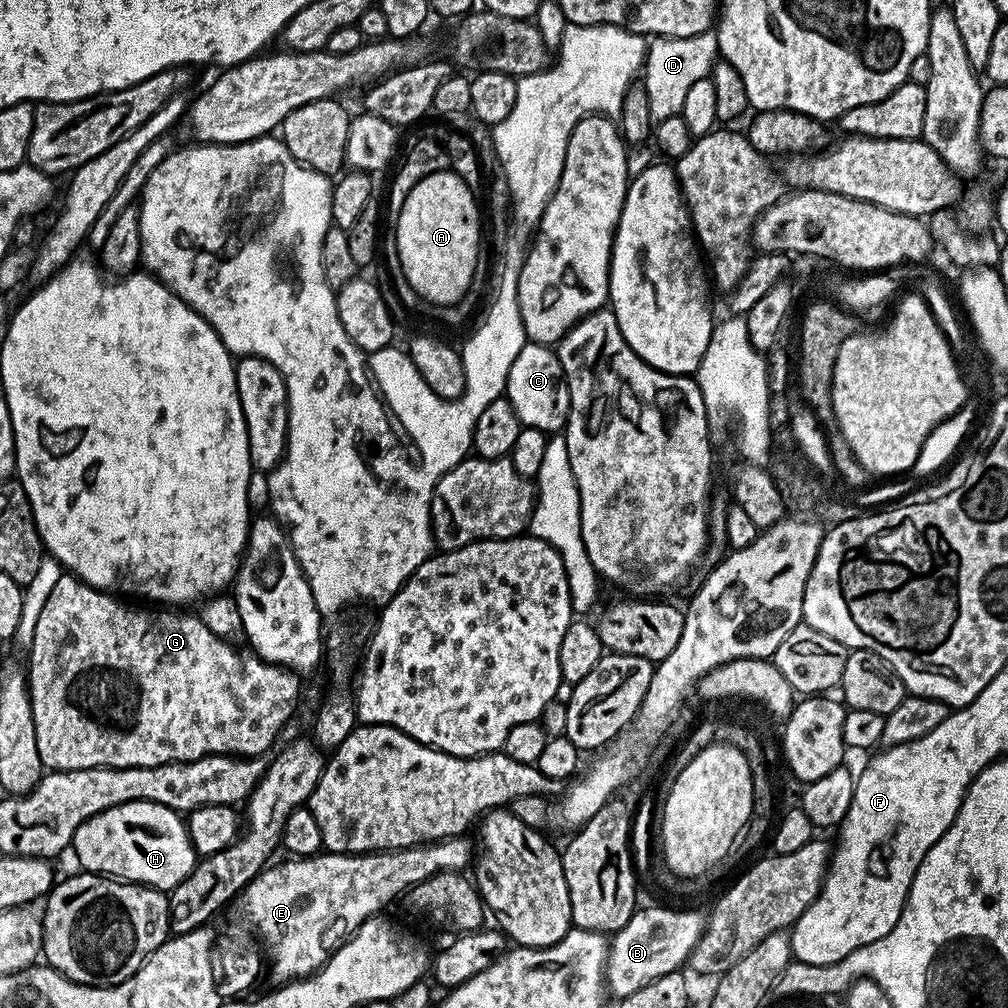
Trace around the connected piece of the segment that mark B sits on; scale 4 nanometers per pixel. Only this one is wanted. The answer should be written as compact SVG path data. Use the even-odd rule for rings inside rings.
M637 907L635 914L611 937L608 946L608 965L604 968L606 988L613 997L629 996L634 990L642 990L646 982L654 982L654 978L662 978L662 974L670 974L683 969L692 955L694 946L700 941L706 920L696 912L683 912L680 908L644 908Z

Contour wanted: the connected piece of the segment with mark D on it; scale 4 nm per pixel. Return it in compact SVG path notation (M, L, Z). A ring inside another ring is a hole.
M714 32L696 35L692 39L653 37L649 41L645 53L642 83L647 90L653 123L680 114L687 91L694 82L709 77L718 59L718 53L717 36Z

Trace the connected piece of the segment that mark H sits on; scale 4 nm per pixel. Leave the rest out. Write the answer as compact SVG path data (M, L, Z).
M145 800L126 802L94 814L94 818L78 826L70 848L76 851L83 871L147 884L165 894L171 893L194 870L198 859L185 817L173 808Z

